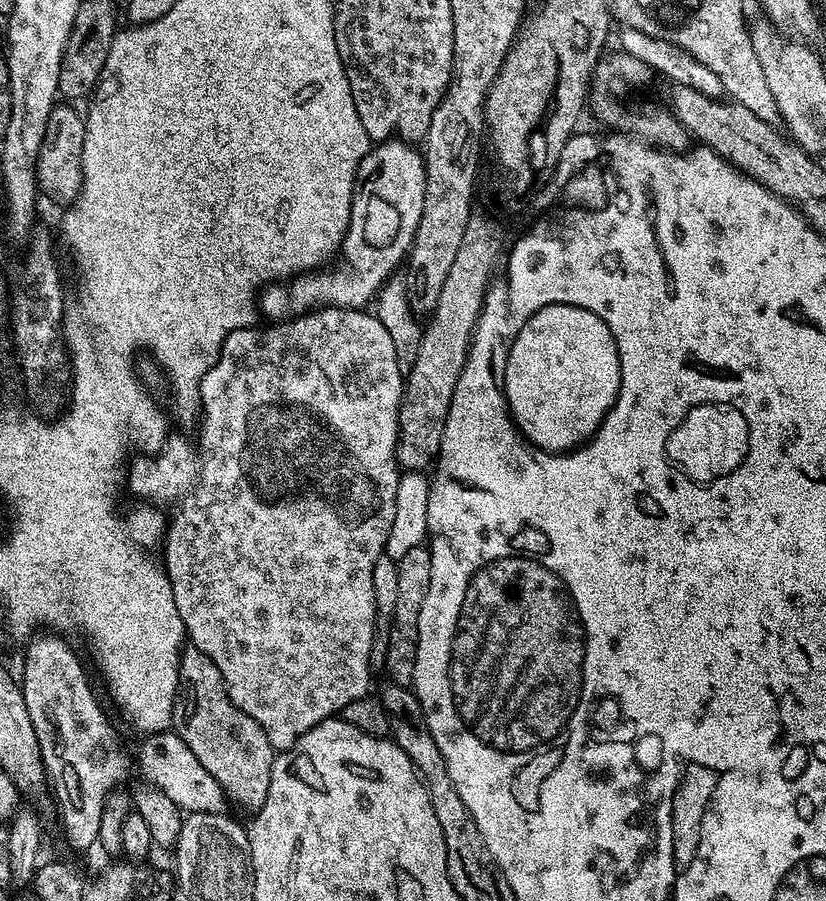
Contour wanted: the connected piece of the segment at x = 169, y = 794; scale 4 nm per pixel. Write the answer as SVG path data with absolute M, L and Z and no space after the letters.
M171 730L167 732L154 732L143 737L144 745L140 748L140 772L147 783L153 784L170 802L180 808L181 813L189 812L219 812L225 811L226 797L218 782L194 758L190 746L178 738L178 734Z

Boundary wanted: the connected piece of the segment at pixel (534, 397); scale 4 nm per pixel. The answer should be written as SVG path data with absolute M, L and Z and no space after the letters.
M554 302L550 306L542 306L536 309L533 316L528 317L526 323L521 324L518 330L518 338L512 340L508 355L502 360L502 387L507 411L512 414L512 423L519 428L521 436L529 444L535 446L542 452L570 452L579 449L589 443L592 437L600 429L600 423L608 418L608 412L616 404L620 393L620 359L618 358L618 346L614 334L610 334L610 326L602 322L598 314L594 314L591 308L570 305L567 302Z

